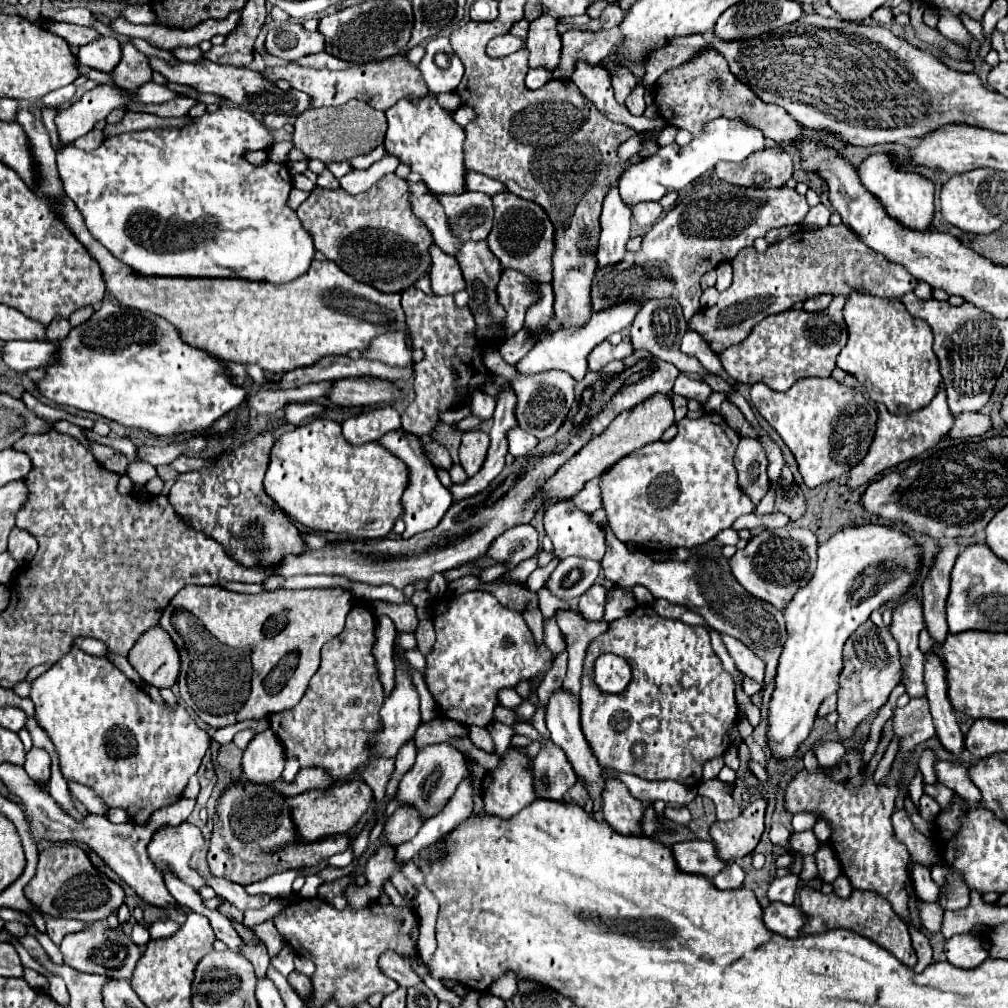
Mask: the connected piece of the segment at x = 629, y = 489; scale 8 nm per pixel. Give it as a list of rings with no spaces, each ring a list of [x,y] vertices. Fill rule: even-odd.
[[[704,414],[698,420],[684,418],[678,422],[678,434],[672,440],[656,440],[612,464],[600,476],[600,490],[608,526],[616,538],[632,542],[642,552],[670,552],[680,546],[692,548],[712,540],[720,530],[730,528],[736,518],[754,512],[752,502],[744,496],[744,492],[740,492],[736,482],[732,458],[738,440],[738,432],[734,432],[720,414]]]

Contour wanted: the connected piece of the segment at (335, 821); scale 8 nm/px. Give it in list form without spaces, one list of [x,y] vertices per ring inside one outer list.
[[[358,780],[336,784],[334,788],[328,790],[308,790],[294,798],[288,798],[286,804],[290,808],[294,832],[300,838],[298,844],[314,844],[326,836],[334,836],[350,830],[358,822],[358,818],[366,812],[370,798],[372,798],[370,786]]]

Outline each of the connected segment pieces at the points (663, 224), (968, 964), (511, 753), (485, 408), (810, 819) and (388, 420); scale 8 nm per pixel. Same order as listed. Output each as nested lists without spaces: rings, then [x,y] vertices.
[[[728,182],[704,186],[694,194],[676,202],[672,210],[654,224],[638,252],[626,250],[618,264],[596,268],[592,284],[594,312],[608,310],[624,302],[638,302],[644,306],[648,300],[674,298],[682,304],[686,320],[700,310],[698,290],[702,274],[714,270],[720,262],[732,260],[742,248],[752,246],[754,238],[764,236],[770,228],[800,224],[810,206],[802,194],[792,188],[740,188]]]
[[[972,934],[952,936],[946,940],[944,952],[948,956],[948,962],[958,968],[976,968],[988,958],[988,952],[982,948],[980,938]]]
[[[508,748],[506,754],[500,756],[500,764],[494,770],[488,770],[484,774],[482,798],[484,798],[484,810],[500,818],[512,818],[522,808],[532,804],[536,800],[532,758],[528,758],[520,748]]]
[[[477,390],[469,397],[467,405],[474,415],[479,417],[482,421],[487,421],[493,416],[496,402],[494,397]]]
[[[796,812],[792,816],[792,828],[794,828],[794,832],[812,830],[814,824],[816,824],[816,814],[814,812]]]
[[[392,406],[374,408],[342,422],[342,434],[354,446],[374,442],[380,436],[384,436],[384,432],[398,428],[400,428],[400,414]]]

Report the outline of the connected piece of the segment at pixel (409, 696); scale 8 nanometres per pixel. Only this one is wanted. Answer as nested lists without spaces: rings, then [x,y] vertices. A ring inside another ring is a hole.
[[[394,648],[394,690],[392,694],[388,696],[388,700],[384,702],[382,710],[380,710],[380,718],[382,718],[382,724],[384,724],[384,732],[380,732],[380,736],[376,740],[372,740],[372,744],[376,744],[376,754],[378,756],[396,756],[398,748],[410,740],[416,732],[416,728],[420,726],[420,710],[418,710],[418,692],[416,692],[416,686],[412,682],[412,674],[408,670],[408,660],[404,656],[404,650],[398,650]]]

